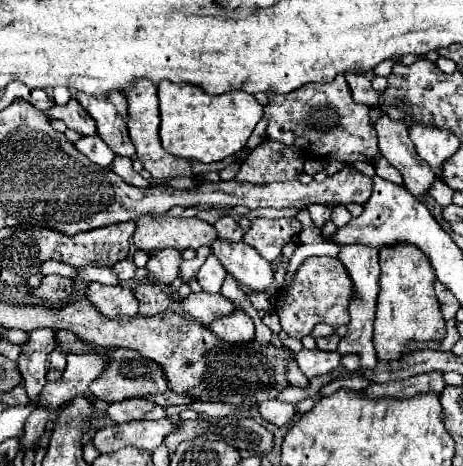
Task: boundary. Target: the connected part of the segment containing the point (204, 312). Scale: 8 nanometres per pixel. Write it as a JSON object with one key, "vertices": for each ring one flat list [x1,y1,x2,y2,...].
{"vertices":[[197,292,197,294,191,294,181,300,181,310,185,314,189,314,191,318,195,318,197,322,201,322,203,326,209,326,219,316,227,316,237,308,231,300,223,298,221,294]]}

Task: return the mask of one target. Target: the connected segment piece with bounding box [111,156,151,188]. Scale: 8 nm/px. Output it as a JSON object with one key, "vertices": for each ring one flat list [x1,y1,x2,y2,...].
{"vertices":[[115,156,113,164,111,164,111,170,115,170,115,174,119,174,119,176,121,176,127,184,131,184,131,186,139,186,139,188,151,186,151,182,147,182,139,172,133,170,133,162,131,162,131,158]]}

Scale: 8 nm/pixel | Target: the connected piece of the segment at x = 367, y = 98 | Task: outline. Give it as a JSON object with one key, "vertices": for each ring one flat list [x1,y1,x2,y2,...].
{"vertices":[[347,72,345,80,353,92,353,100,359,104,367,104,367,106,377,106,379,104,379,92,373,90,369,78,365,74,355,74,355,72]]}

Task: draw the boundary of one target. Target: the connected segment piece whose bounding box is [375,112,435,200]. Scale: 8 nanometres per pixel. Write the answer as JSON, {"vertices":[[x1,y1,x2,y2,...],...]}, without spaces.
{"vertices":[[381,112,375,122,375,130,379,134,379,152,401,172,405,188,413,192,417,200,423,200,431,180,435,180,435,172,425,160,419,160,403,120,393,120,387,112]]}

